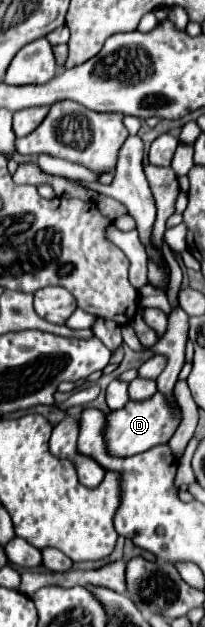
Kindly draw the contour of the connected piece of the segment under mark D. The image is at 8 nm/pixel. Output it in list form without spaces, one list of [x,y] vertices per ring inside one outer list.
[[[155,393],[151,399],[141,403],[127,403],[119,411],[111,411],[107,415],[107,433],[103,433],[107,441],[107,451],[111,457],[131,457],[137,453],[143,453],[155,445],[163,445],[171,439],[177,425],[181,421],[181,415],[175,417],[171,411],[171,405],[161,393]]]

